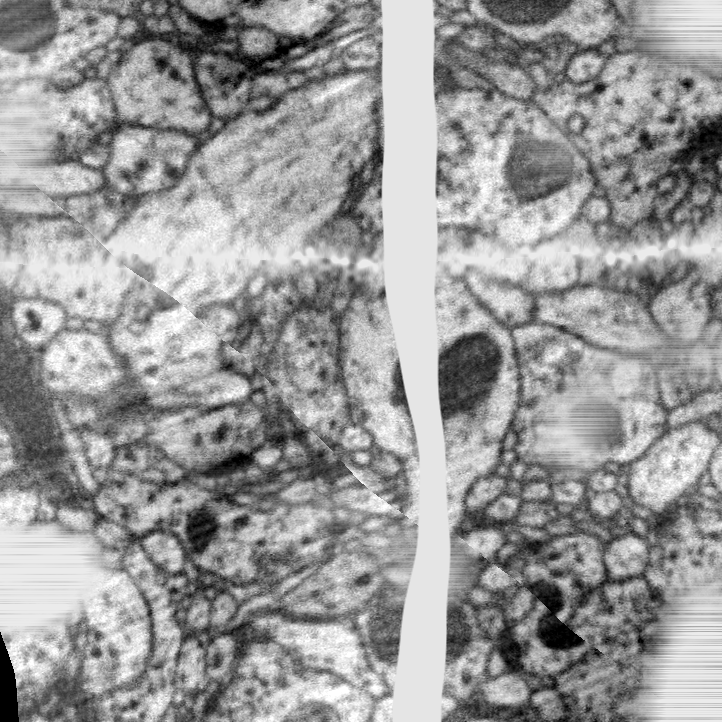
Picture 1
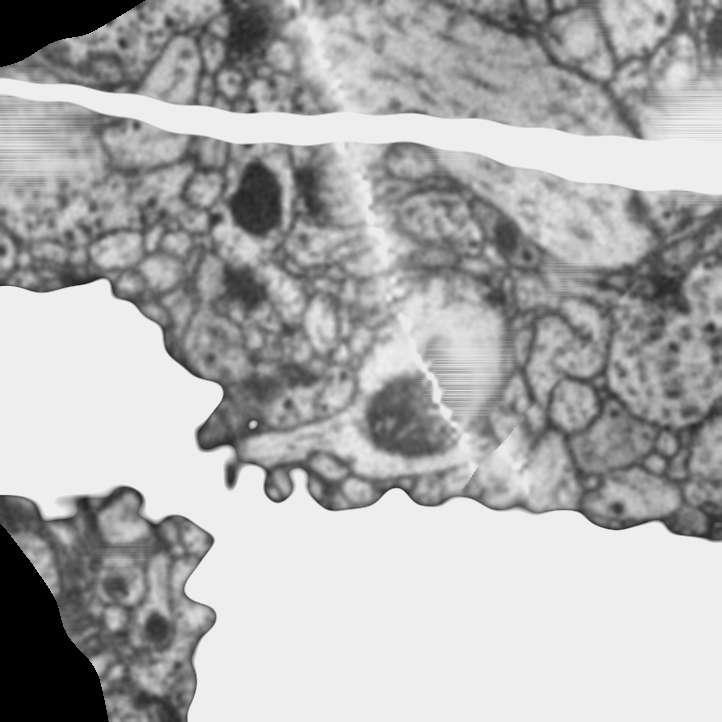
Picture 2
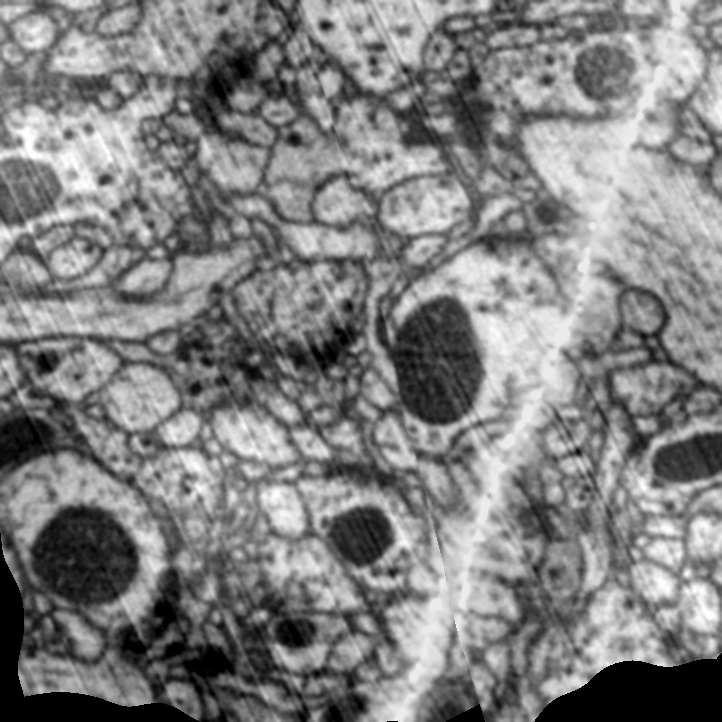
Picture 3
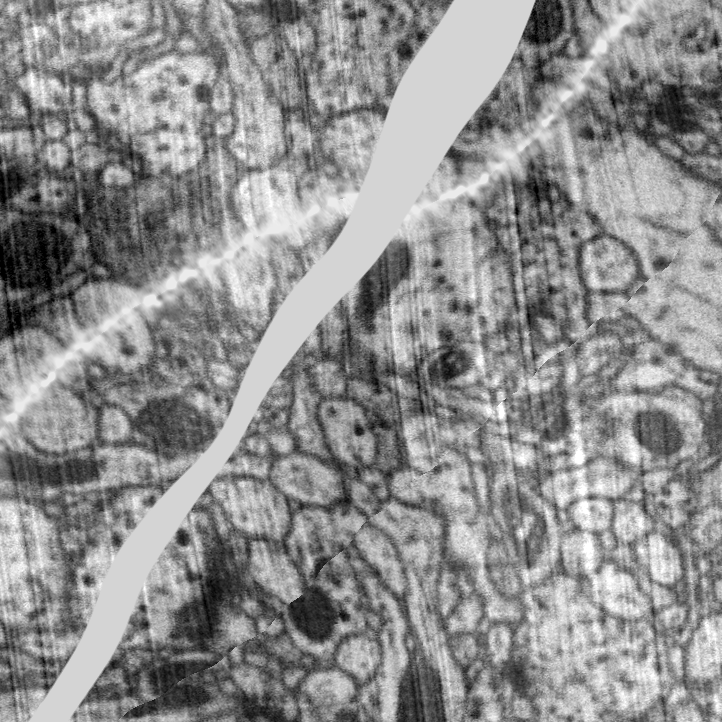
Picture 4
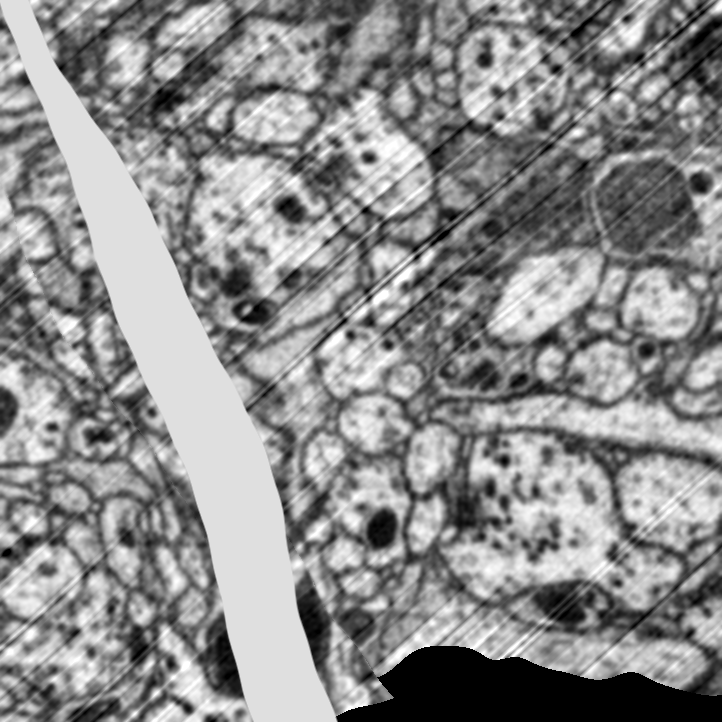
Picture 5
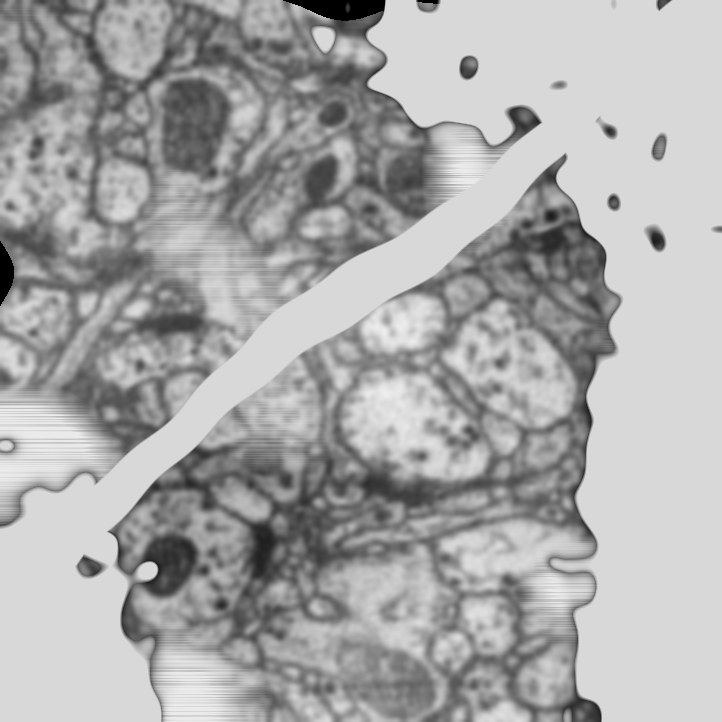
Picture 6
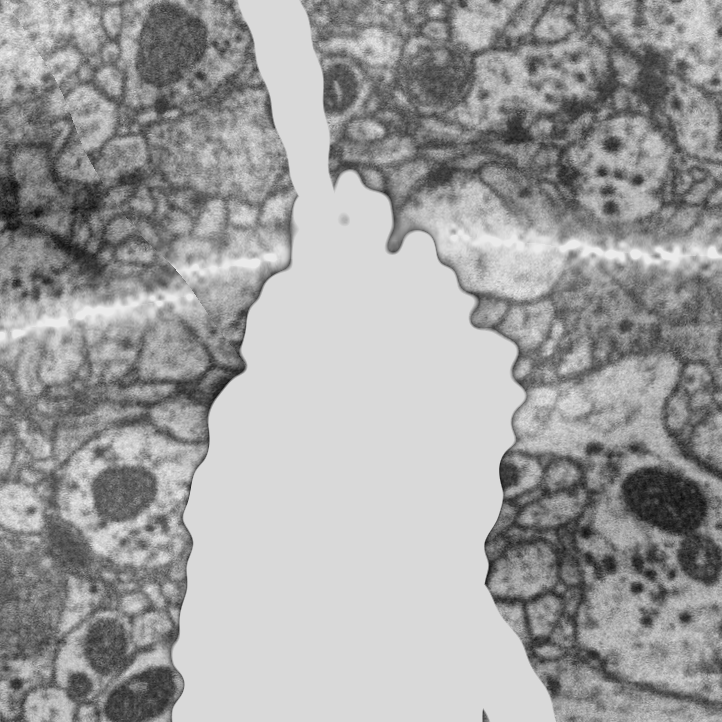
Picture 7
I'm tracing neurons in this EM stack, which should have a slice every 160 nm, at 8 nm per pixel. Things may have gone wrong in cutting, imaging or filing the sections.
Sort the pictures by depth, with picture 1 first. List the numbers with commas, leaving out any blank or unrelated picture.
1, 2, 3, 4, 5, 6, 7

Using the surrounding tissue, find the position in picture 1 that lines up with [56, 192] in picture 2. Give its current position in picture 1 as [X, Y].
[126, 715]

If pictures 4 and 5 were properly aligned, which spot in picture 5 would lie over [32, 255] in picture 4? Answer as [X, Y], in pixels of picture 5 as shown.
[648, 197]

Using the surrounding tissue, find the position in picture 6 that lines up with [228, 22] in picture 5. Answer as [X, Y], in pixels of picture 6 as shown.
[307, 194]

